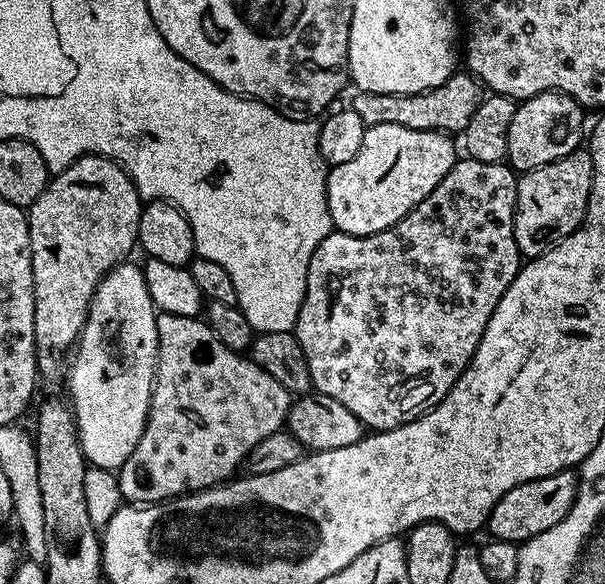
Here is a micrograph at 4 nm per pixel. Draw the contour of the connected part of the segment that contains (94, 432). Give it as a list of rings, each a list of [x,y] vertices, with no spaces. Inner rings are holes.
[[[126,261],[117,264],[113,270],[109,271],[103,277],[103,281],[95,289],[93,299],[89,302],[89,316],[85,322],[85,328],[81,331],[81,337],[75,344],[77,351],[77,360],[72,360],[71,366],[67,371],[67,388],[69,387],[68,398],[71,400],[73,416],[77,418],[77,436],[81,439],[81,448],[85,454],[86,460],[92,466],[101,467],[104,470],[116,472],[131,457],[135,445],[139,445],[139,437],[145,428],[145,422],[149,416],[149,406],[153,396],[153,378],[157,372],[157,316],[159,312],[151,301],[151,293],[147,291],[147,281],[145,280],[144,270],[137,267],[133,261]]]

